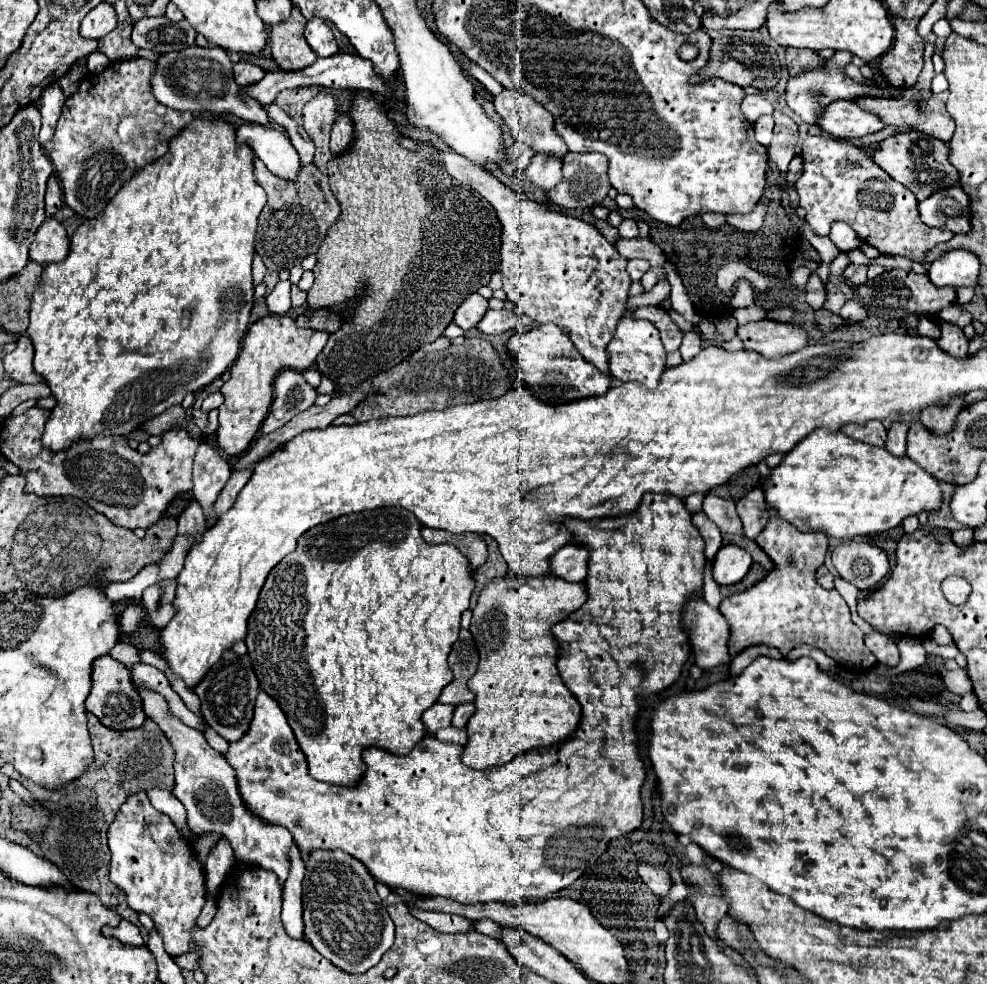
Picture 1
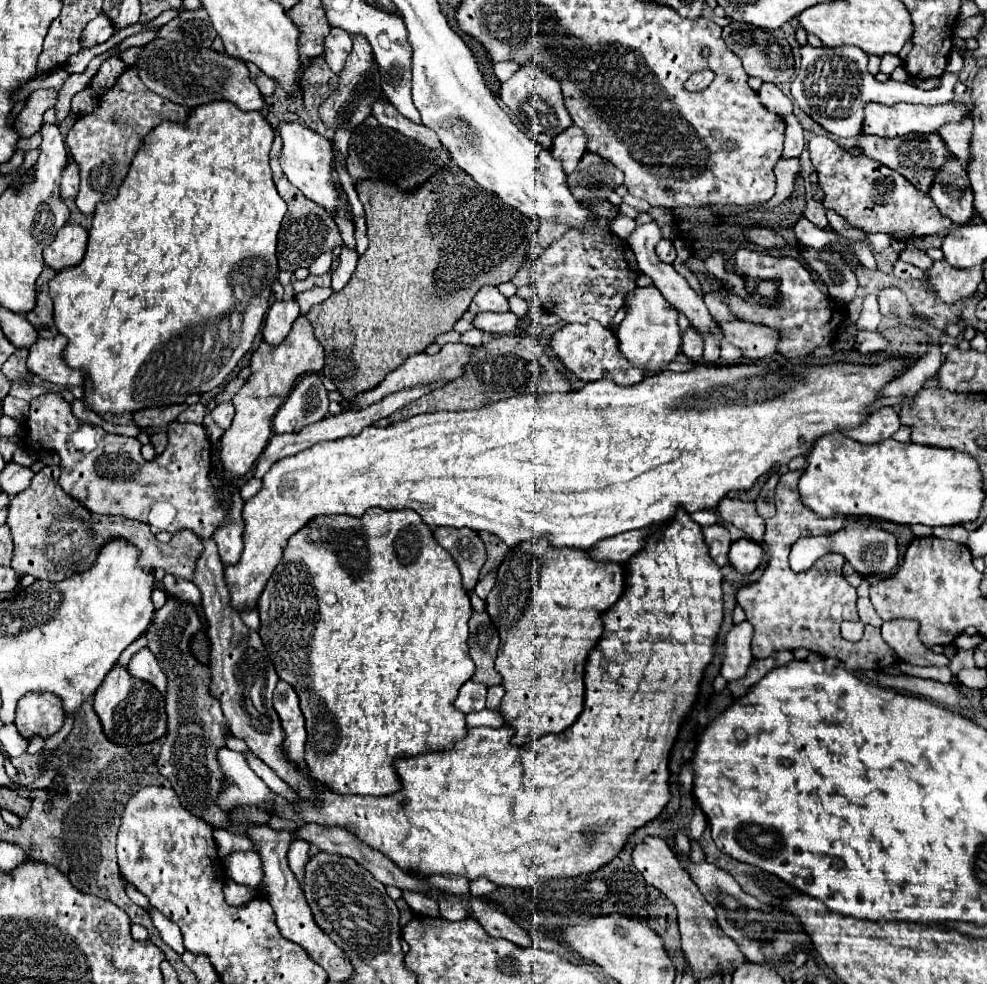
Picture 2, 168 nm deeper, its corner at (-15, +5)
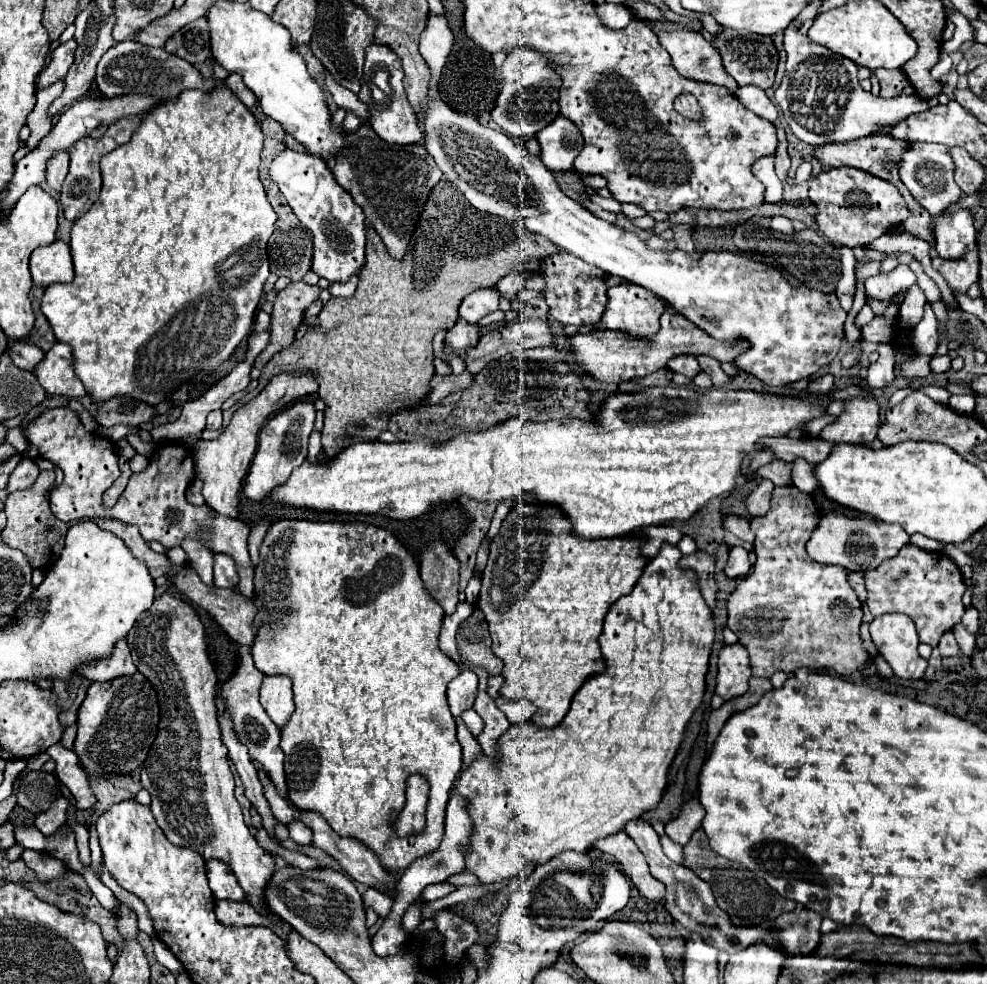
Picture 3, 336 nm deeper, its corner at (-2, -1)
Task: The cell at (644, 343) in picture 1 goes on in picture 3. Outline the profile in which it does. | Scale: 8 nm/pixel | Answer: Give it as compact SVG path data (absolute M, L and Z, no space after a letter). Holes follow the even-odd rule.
M624 283L606 291L608 307L602 315L602 323L608 329L626 331L636 337L652 337L660 323L664 303L644 287Z

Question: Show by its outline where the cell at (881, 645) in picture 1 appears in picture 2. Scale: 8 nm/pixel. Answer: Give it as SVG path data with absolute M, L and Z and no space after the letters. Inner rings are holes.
M893 619L885 621L881 625L881 635L885 643L903 659L905 663L911 665L949 665L947 657L943 655L933 655L931 649L927 649L919 637L917 637L917 623L907 621L907 619Z

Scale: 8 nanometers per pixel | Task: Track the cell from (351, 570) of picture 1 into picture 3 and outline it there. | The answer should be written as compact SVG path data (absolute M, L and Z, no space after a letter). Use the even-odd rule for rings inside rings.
M282 519L268 527L266 537L260 545L260 563L256 567L254 575L254 599L258 607L256 625L258 635L252 645L252 657L254 665L266 673L266 675L288 675L294 683L294 705L296 711L288 719L286 727L280 729L280 745L286 755L284 759L284 773L286 773L286 787L288 787L288 801L300 809L300 811L314 811L320 813L328 825L340 835L340 837L354 837L356 841L364 843L388 869L390 873L406 871L410 863L416 859L432 853L438 849L438 843L444 835L444 813L446 803L450 797L450 789L456 783L456 777L462 771L462 747L456 739L456 723L448 709L446 701L446 685L448 681L458 675L460 667L446 657L438 647L438 635L442 627L442 607L424 591L424 583L420 579L420 571L412 555L398 543L396 537L392 537L388 531L368 525L368 523L338 523L338 521L302 521L302 519ZM410 775L422 775L426 777L430 785L428 805L426 805L426 827L418 835L410 837L398 837L394 831L394 821L398 813L402 811L402 805L406 801L406 781Z

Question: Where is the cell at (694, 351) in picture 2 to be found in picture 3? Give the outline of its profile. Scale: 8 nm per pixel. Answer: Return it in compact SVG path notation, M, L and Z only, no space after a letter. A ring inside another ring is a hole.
M678 355L678 357L670 359L668 369L674 371L674 373L682 373L688 379L692 379L694 375L700 373L700 365L698 365L698 361L692 355Z

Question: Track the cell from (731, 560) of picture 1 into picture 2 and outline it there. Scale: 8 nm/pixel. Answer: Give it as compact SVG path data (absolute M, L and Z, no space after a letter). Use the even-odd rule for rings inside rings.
M739 539L739 541L731 543L729 563L737 573L741 573L741 575L753 573L759 567L761 559L763 559L763 549L759 543L755 543L751 539Z

